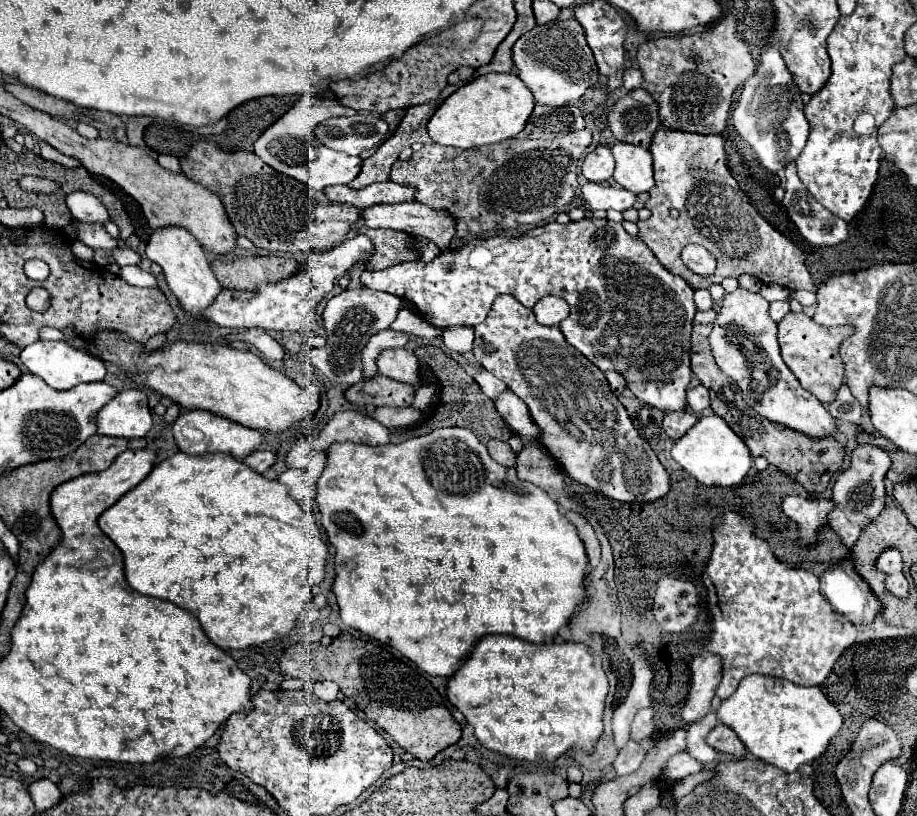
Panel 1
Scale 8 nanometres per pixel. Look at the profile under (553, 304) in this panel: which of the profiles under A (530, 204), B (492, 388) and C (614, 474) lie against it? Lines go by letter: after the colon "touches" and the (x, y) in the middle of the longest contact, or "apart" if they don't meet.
A: apart
B: apart
C: touches (541, 323)

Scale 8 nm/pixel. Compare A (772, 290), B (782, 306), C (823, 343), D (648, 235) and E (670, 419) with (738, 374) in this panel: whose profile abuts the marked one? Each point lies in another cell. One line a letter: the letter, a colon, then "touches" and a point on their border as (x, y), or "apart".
A: touches (764, 297)
B: touches (769, 314)
C: touches (793, 372)
D: touches (749, 289)
E: apart

